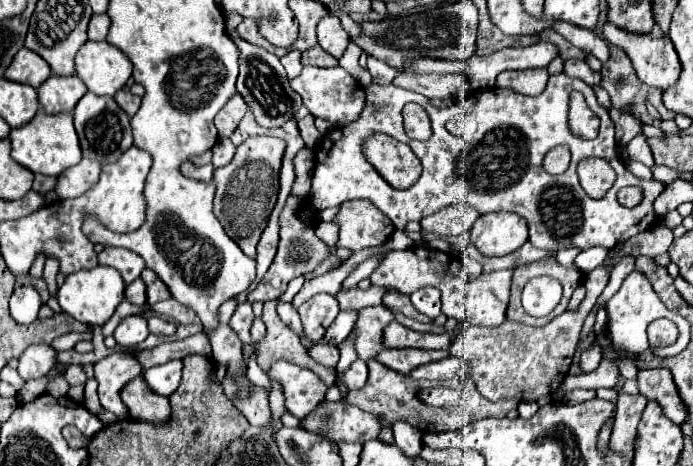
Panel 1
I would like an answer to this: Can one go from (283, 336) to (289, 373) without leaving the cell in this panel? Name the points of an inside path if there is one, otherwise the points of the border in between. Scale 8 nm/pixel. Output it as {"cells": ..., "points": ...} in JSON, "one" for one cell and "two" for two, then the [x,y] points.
{"cells":"two","points":[[266,371],[268,371],[271,361],[279,360],[279,357],[285,357],[285,359],[293,361],[299,366],[310,368],[310,370],[317,374]]}

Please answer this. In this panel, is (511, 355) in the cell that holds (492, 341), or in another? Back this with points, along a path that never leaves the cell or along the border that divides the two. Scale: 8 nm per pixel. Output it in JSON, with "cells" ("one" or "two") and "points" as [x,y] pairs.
{"cells":"one","points":[[499,354]]}

